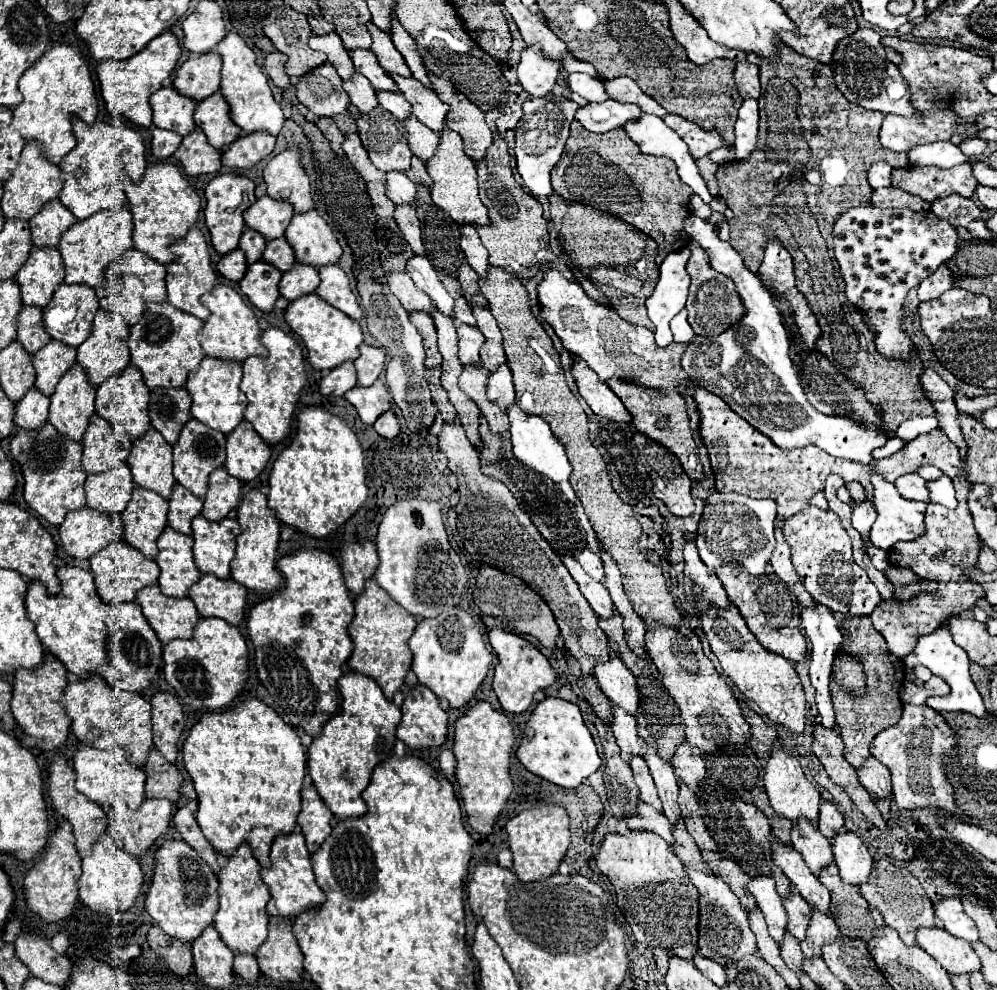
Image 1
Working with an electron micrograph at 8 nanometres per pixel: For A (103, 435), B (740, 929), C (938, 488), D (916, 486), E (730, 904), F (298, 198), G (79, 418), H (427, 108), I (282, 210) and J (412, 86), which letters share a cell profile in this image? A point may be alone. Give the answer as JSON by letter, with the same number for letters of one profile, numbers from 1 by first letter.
{"A":1,"B":2,"C":3,"D":4,"E":2,"F":5,"G":6,"H":7,"I":8,"J":7}

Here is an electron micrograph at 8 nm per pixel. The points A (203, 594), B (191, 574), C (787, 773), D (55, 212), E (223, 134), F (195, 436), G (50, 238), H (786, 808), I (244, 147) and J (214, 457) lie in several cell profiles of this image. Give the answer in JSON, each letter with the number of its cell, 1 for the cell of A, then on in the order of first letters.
{"A":1,"B":2,"C":3,"D":4,"E":5,"F":6,"G":4,"H":3,"I":7,"J":6}

